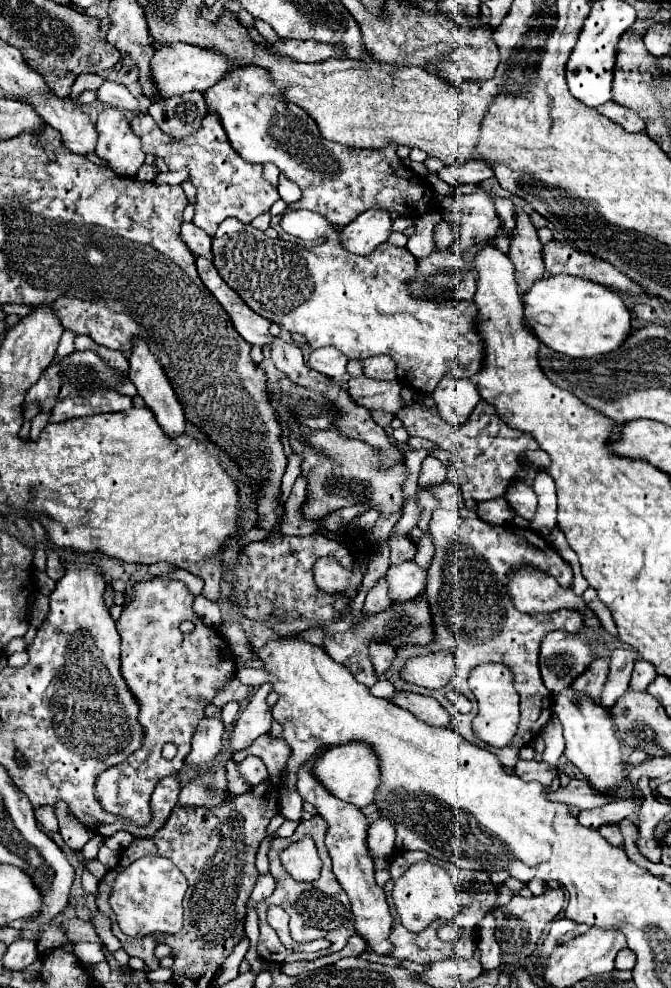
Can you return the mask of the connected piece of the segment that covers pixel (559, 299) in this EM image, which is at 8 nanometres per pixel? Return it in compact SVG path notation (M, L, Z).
M576 276L538 280L524 296L524 320L540 342L572 358L592 358L616 352L630 336L632 318L622 298L602 284Z

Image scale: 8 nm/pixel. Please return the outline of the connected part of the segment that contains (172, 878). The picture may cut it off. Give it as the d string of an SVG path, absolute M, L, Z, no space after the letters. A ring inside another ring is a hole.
M138 860L122 870L110 894L110 906L116 912L118 926L128 936L144 936L150 932L176 934L184 926L184 894L186 876L170 860Z

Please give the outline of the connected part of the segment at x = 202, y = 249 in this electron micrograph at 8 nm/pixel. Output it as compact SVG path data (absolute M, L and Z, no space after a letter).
M182 222L180 228L182 228L180 236L192 252L212 258L212 236L210 234L206 234L204 230L198 230L198 226L194 226L194 222Z

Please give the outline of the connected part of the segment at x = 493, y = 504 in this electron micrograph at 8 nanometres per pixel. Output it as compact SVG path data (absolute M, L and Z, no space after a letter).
M494 498L478 504L478 516L490 524L510 526L514 518L514 510L510 510L510 504L506 498Z

